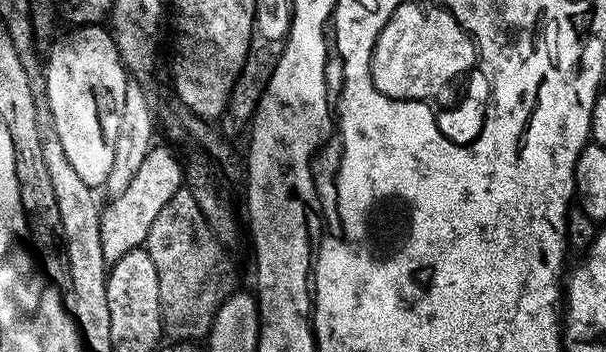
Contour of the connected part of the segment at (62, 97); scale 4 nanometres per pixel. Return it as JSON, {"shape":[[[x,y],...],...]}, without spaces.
{"shape":[[[105,24],[83,25],[71,28],[69,31],[71,33],[67,37],[60,38],[50,49],[50,58],[46,61],[46,97],[44,97],[44,103],[52,111],[56,135],[60,135],[60,147],[64,147],[64,155],[68,155],[68,163],[72,163],[76,175],[80,175],[80,179],[84,179],[84,183],[88,183],[91,187],[102,187],[105,186],[108,179],[108,171],[112,171],[112,151],[116,151],[116,134],[120,128],[120,115],[124,115],[124,95],[126,94],[128,70],[122,63],[121,55],[118,54],[114,34]]]}

